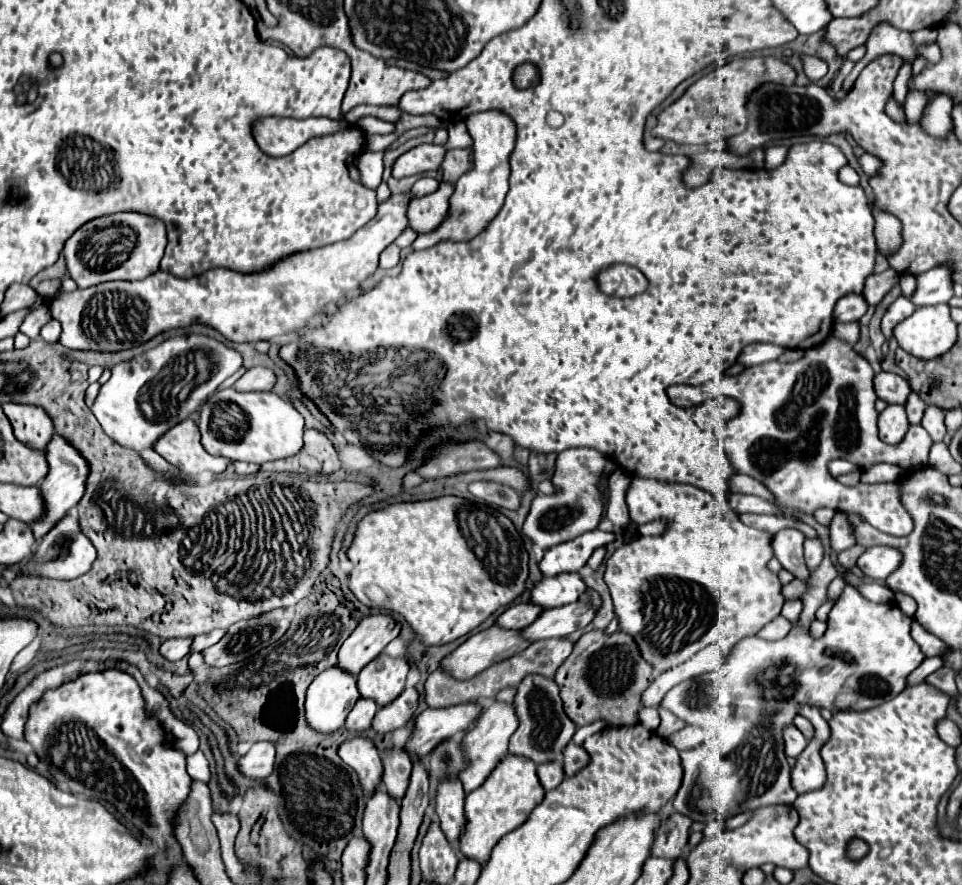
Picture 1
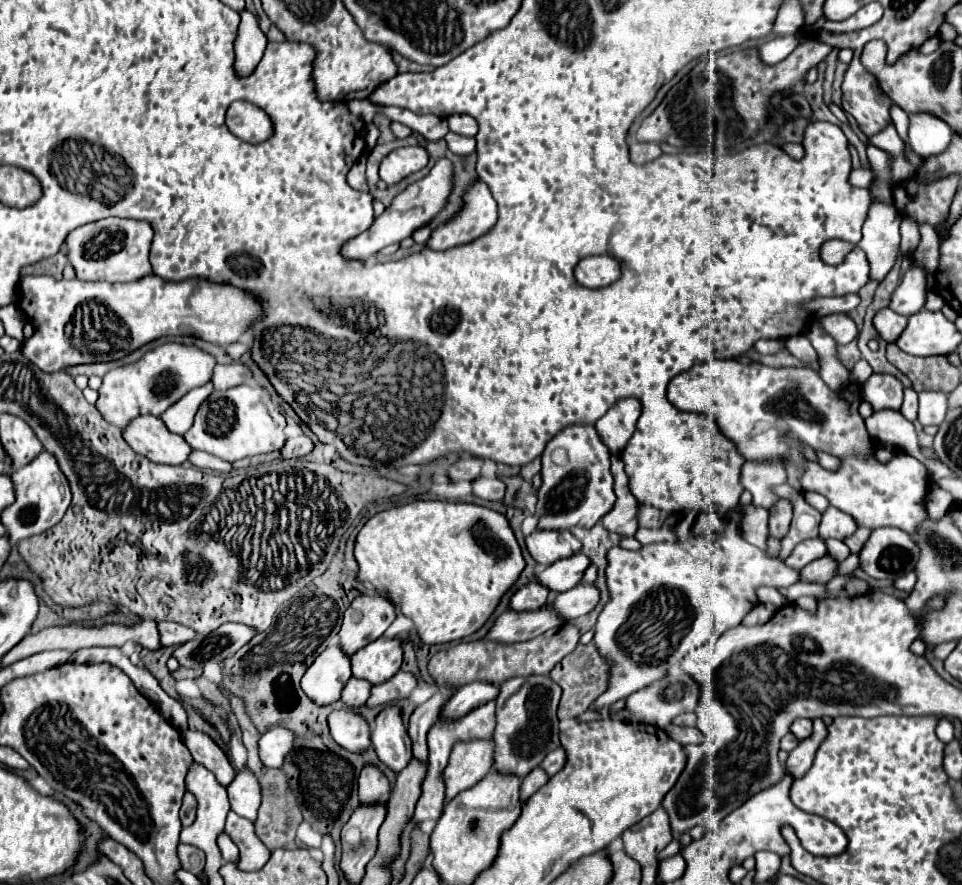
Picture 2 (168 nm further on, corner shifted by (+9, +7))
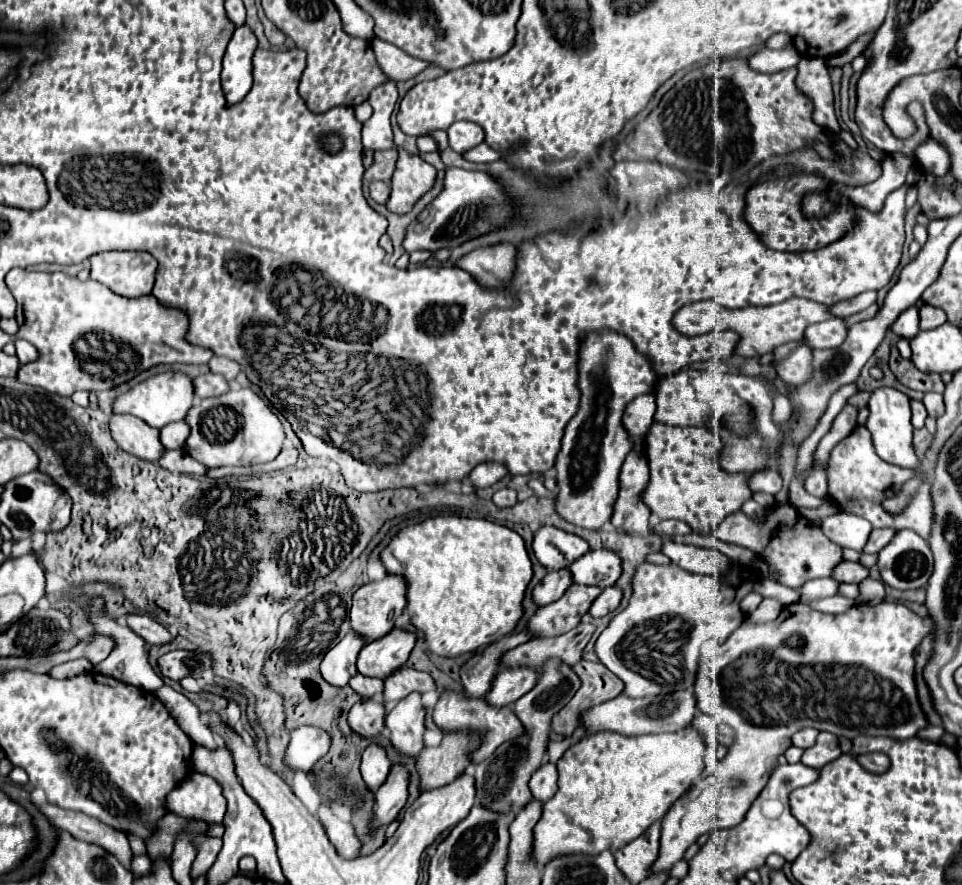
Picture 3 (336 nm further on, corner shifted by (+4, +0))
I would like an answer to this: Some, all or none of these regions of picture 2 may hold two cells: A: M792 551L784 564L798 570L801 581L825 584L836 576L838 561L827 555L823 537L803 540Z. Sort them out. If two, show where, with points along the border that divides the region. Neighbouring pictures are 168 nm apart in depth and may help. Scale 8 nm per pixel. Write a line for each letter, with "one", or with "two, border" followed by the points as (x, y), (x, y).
A: two, border (826, 555), (813, 559), (800, 571)

